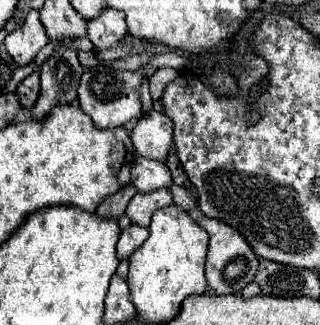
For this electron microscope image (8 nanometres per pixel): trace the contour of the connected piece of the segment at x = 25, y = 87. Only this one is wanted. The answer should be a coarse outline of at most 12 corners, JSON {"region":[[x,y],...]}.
{"region":[[39,72],[29,74],[17,88],[23,108],[39,96]]}

